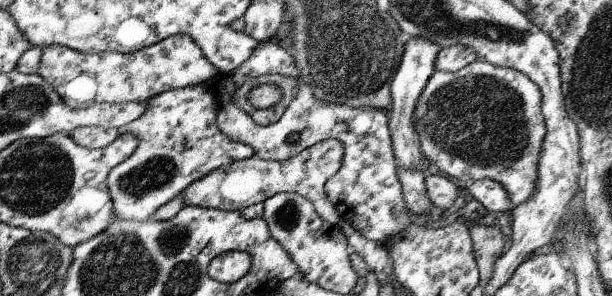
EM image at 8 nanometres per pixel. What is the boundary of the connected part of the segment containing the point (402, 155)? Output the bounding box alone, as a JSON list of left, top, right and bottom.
[387,36,439,172]

